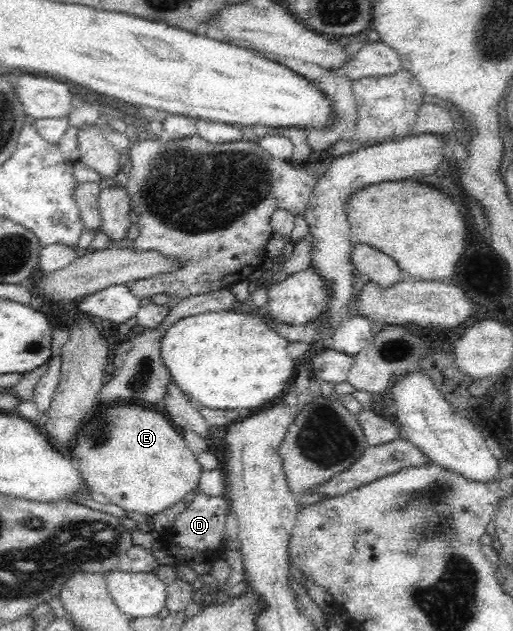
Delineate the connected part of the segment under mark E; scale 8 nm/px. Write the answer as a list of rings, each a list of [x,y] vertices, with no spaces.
[[[127,405],[119,409],[109,409],[103,413],[105,419],[105,441],[93,443],[91,437],[79,438],[79,445],[75,449],[87,449],[79,451],[76,461],[73,461],[79,470],[80,476],[88,483],[93,490],[103,494],[110,503],[115,503],[124,511],[135,511],[135,513],[151,514],[161,513],[167,507],[184,501],[196,492],[200,482],[202,467],[197,462],[197,457],[185,447],[181,435],[177,433],[174,426],[165,413],[156,412],[138,405]]]

